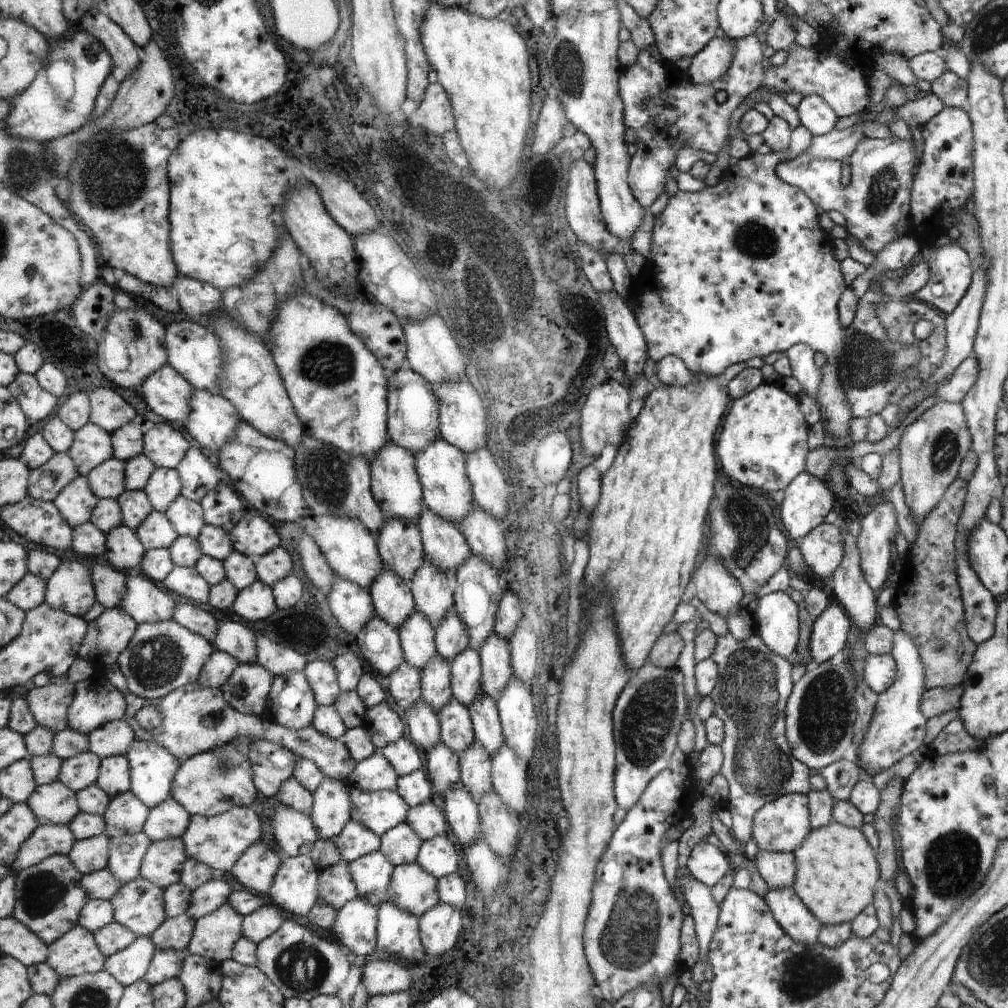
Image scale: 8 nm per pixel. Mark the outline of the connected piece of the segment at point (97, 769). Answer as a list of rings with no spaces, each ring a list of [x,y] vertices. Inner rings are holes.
[[[91,750],[70,760],[65,760],[61,780],[74,792],[80,792],[98,784],[102,776],[103,758]]]

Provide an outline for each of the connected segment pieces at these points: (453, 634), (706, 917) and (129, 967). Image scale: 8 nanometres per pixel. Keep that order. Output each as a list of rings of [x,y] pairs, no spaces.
[[[448,614],[438,622],[436,630],[437,653],[446,660],[452,662],[454,658],[469,647],[468,628],[462,624],[457,614]]]
[[[684,868],[678,871],[681,878],[680,890],[683,892],[688,911],[692,916],[696,937],[699,943],[699,959],[708,962],[709,946],[713,941],[713,935],[717,930],[720,904],[714,902],[711,889],[693,878]]]
[[[140,937],[128,949],[110,956],[107,959],[107,969],[110,974],[121,979],[126,987],[133,985],[146,979],[158,949],[153,938]]]

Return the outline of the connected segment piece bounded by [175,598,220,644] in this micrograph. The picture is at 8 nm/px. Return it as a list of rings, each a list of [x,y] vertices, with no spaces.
[[[179,598],[175,620],[182,626],[206,636],[212,644],[218,638],[220,622],[214,617],[212,612],[204,610],[202,606],[198,606],[198,603]]]

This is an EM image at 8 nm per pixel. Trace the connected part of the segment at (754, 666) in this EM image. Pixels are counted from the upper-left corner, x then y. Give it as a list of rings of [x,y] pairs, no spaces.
[[[729,631],[724,635],[716,635],[716,648],[711,658],[718,666],[718,677],[717,685],[709,697],[714,703],[713,714],[723,721],[725,729],[725,738],[720,746],[723,753],[720,773],[729,785],[726,808],[733,820],[731,834],[742,847],[753,836],[754,818],[768,802],[773,802],[776,798],[789,793],[807,796],[815,792],[810,784],[810,776],[814,776],[814,770],[797,760],[787,738],[786,709],[789,698],[798,685],[798,682],[792,682],[792,670],[794,670],[792,663],[781,655],[774,654],[774,651],[762,642],[761,635],[755,633],[747,640],[740,641],[732,637]]]

